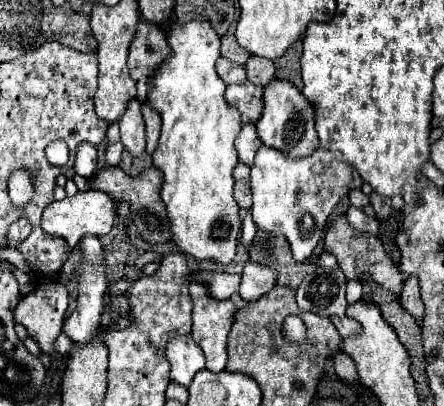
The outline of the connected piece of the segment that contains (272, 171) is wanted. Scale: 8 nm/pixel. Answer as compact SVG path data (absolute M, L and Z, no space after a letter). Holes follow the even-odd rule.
M264 144L258 148L254 164L250 168L250 186L252 186L252 218L256 226L274 236L286 236L290 242L292 254L296 262L304 262L312 256L326 220L338 200L348 194L352 188L362 186L362 178L356 168L340 156L340 152L318 148L312 156L306 158L290 158L276 148L266 148ZM310 214L314 218L314 228L304 232L302 218Z

